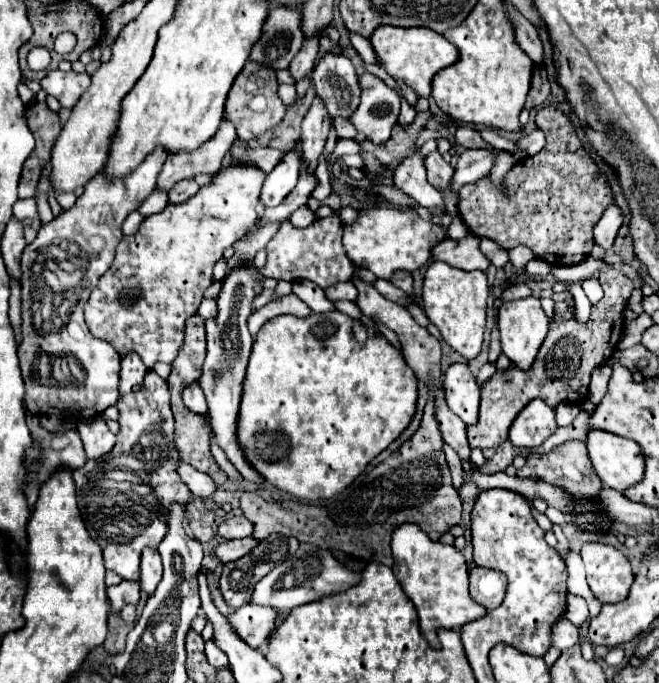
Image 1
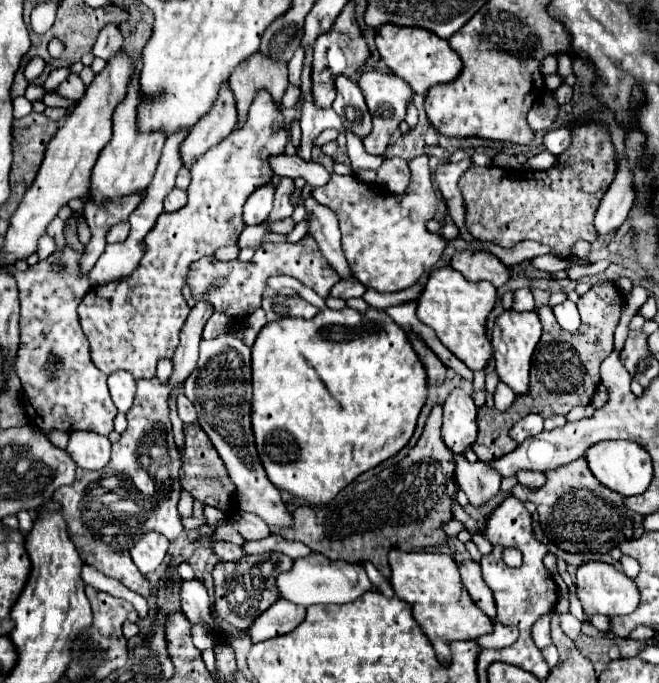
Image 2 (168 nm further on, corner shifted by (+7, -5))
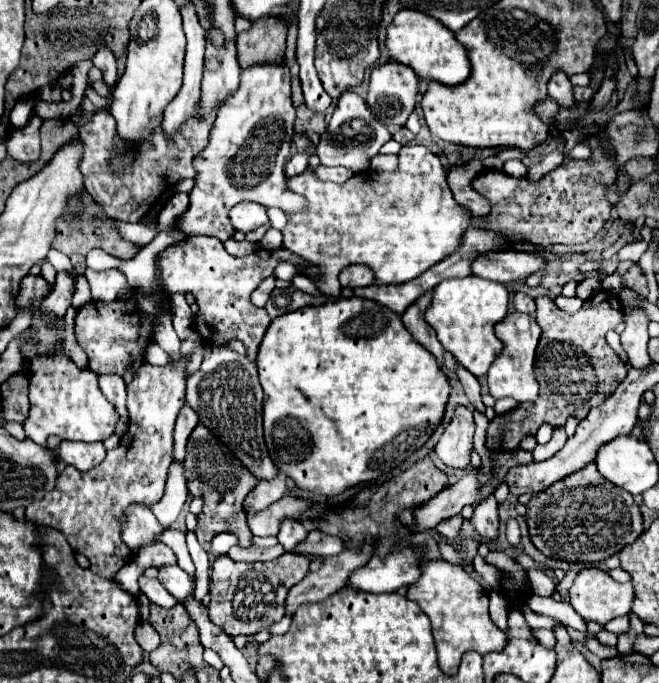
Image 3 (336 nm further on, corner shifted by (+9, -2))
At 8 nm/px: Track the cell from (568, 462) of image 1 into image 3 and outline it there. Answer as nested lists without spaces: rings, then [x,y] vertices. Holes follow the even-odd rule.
[[[589,463],[589,467],[561,479],[561,483],[553,483],[553,487],[547,487],[541,491],[539,497],[531,499],[527,503],[527,525],[529,525],[529,537],[531,543],[551,559],[567,561],[567,563],[597,563],[605,561],[611,555],[619,553],[625,545],[633,543],[643,533],[643,517],[639,505],[635,505],[633,495],[629,495],[625,489],[609,483],[601,473],[597,471],[595,463]]]

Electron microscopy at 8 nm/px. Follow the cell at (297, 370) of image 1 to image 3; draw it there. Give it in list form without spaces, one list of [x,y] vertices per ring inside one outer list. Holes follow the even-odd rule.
[[[341,297],[341,299],[329,301],[325,305],[309,305],[309,307],[297,309],[289,315],[281,315],[281,317],[273,319],[265,333],[265,339],[261,341],[261,347],[259,347],[257,369],[259,369],[259,381],[265,391],[263,427],[265,427],[265,441],[267,441],[273,463],[277,465],[277,469],[285,471],[297,483],[299,489],[305,489],[309,493],[327,495],[327,497],[339,495],[345,489],[355,487],[359,483],[373,481],[373,479],[381,477],[383,473],[389,473],[391,469],[399,467],[405,459],[409,459],[411,455],[405,455],[405,453],[415,453],[419,447],[423,447],[427,443],[427,439],[433,435],[435,427],[441,423],[441,419],[445,415],[445,405],[447,405],[449,393],[451,393],[451,385],[449,385],[445,371],[441,369],[437,359],[409,335],[401,317],[379,303],[361,299],[361,297],[349,297],[349,299]]]

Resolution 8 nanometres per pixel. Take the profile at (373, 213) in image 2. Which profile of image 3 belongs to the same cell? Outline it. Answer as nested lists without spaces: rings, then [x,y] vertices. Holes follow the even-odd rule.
[[[405,145],[405,147],[401,147],[399,167],[397,167],[397,171],[393,171],[393,173],[379,173],[379,171],[367,169],[367,171],[355,173],[355,175],[353,175],[347,183],[343,183],[341,187],[337,187],[335,183],[329,183],[329,181],[321,181],[321,179],[311,177],[311,175],[307,175],[307,177],[303,177],[303,179],[299,179],[299,175],[295,175],[295,177],[287,177],[287,179],[285,179],[285,185],[289,187],[289,191],[293,191],[293,193],[297,193],[297,195],[303,195],[303,197],[307,199],[307,207],[305,207],[303,211],[299,211],[299,213],[287,213],[287,225],[285,225],[285,229],[281,231],[281,233],[283,233],[283,247],[285,247],[287,251],[291,251],[293,255],[297,255],[303,263],[319,267],[319,275],[321,275],[321,277],[319,277],[319,285],[321,285],[321,287],[317,287],[317,289],[319,289],[321,293],[333,297],[333,299],[337,299],[337,297],[341,295],[341,285],[339,285],[337,275],[339,275],[339,271],[345,269],[347,265],[351,265],[351,263],[365,263],[365,265],[369,265],[369,267],[373,269],[375,279],[377,279],[379,283],[405,283],[405,281],[411,281],[411,279],[419,277],[421,273],[425,273],[429,267],[433,267],[433,265],[439,263],[441,259],[445,259],[445,257],[449,257],[451,253],[455,253],[457,247],[461,245],[461,239],[463,239],[465,231],[471,227],[471,215],[469,215],[469,211],[467,211],[465,207],[461,207],[461,205],[453,199],[453,195],[451,195],[451,189],[449,189],[449,185],[447,185],[447,169],[441,165],[441,161],[439,161],[439,157],[437,157],[435,153],[431,153],[427,147],[421,147],[421,145]]]

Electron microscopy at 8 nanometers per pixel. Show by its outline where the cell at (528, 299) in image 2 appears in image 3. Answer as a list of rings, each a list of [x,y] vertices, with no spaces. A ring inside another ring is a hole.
[[[517,291],[515,297],[513,297],[513,307],[521,313],[527,313],[527,315],[535,315],[535,301],[523,293],[523,291]]]

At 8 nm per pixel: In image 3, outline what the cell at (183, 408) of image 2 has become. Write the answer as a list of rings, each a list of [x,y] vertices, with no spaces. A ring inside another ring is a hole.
[[[183,405],[177,417],[177,423],[175,423],[175,431],[173,431],[173,461],[175,463],[181,463],[185,459],[187,439],[191,431],[197,427],[197,423],[199,423],[197,413],[189,405]]]

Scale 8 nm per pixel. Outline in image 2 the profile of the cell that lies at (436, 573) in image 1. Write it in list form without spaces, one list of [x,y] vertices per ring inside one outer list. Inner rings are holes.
[[[393,546],[389,550],[389,566],[393,570],[393,574],[391,574],[391,586],[393,586],[395,596],[411,604],[413,618],[417,620],[417,624],[421,626],[423,634],[433,644],[433,648],[437,652],[437,658],[443,664],[449,662],[449,642],[453,642],[453,640],[475,640],[475,638],[479,638],[483,634],[493,632],[491,618],[483,610],[479,610],[475,606],[475,602],[471,600],[469,592],[465,590],[465,586],[461,582],[459,568],[457,568],[455,560],[449,554],[441,554],[441,552],[403,552],[397,546]]]

